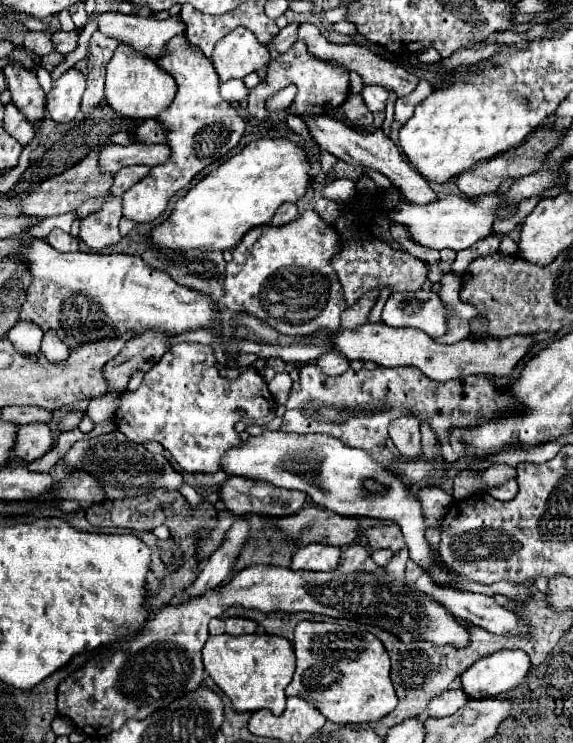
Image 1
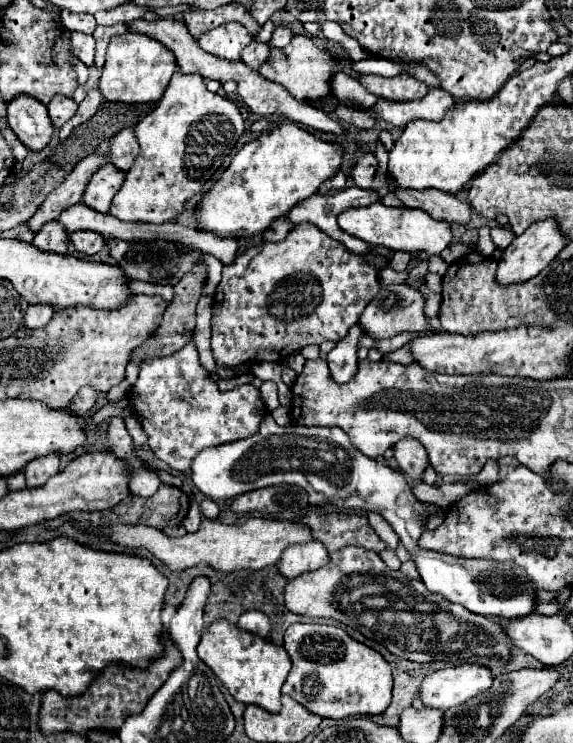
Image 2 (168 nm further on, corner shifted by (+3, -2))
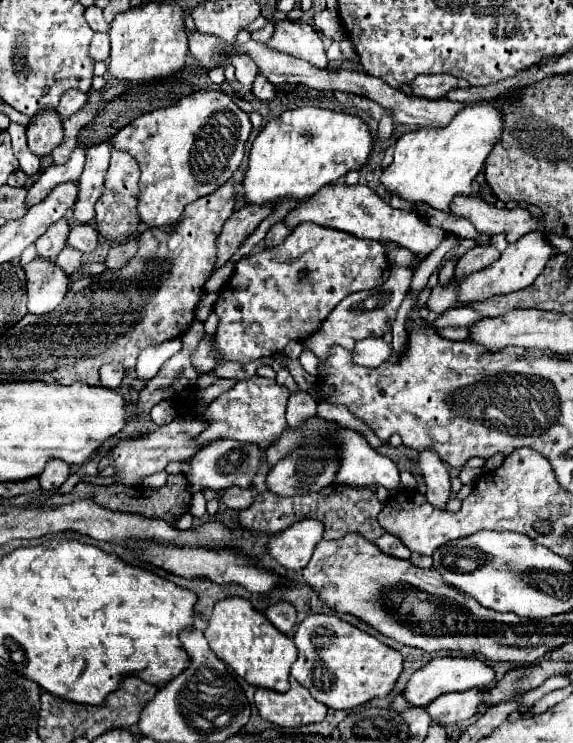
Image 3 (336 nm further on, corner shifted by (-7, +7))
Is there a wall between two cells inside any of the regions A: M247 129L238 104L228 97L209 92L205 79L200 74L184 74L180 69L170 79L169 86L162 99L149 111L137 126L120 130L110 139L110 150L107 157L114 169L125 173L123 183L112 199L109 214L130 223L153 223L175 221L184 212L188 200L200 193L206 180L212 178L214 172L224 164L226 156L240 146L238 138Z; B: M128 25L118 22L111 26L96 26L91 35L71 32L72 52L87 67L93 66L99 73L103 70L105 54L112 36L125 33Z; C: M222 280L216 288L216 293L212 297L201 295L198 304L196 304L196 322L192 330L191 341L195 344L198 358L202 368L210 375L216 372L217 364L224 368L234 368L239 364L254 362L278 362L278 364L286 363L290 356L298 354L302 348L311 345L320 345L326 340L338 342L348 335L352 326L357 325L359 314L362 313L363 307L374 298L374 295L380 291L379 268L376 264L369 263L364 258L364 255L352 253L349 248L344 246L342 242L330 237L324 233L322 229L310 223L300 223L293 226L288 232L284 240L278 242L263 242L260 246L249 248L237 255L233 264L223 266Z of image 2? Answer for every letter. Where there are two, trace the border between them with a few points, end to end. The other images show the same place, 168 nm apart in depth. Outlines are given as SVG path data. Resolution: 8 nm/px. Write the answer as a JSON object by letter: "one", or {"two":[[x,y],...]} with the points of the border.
{"A":{"two":[[133,127],[134,137],[138,144],[138,153],[126,173]]},"B":{"two":[[92,35],[94,41],[93,65]]},"C":{"two":[[213,298],[210,311],[210,347],[212,356],[217,363]]}}

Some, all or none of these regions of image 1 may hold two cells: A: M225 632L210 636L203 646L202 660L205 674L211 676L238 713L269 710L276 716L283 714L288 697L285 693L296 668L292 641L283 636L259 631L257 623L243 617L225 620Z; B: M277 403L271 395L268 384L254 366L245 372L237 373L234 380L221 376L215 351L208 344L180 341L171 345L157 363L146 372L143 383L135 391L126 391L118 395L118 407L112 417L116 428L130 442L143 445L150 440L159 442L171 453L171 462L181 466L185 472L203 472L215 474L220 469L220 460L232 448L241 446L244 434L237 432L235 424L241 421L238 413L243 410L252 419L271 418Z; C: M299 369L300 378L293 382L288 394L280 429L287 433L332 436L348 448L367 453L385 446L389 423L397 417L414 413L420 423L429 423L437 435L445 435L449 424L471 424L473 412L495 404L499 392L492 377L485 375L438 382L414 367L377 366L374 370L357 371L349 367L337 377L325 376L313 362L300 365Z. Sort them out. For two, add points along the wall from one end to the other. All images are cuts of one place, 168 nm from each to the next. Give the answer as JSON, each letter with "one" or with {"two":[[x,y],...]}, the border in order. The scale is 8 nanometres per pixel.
{"A":{"two":[[259,631],[234,636],[224,633]]},"B":"one","C":"one"}

